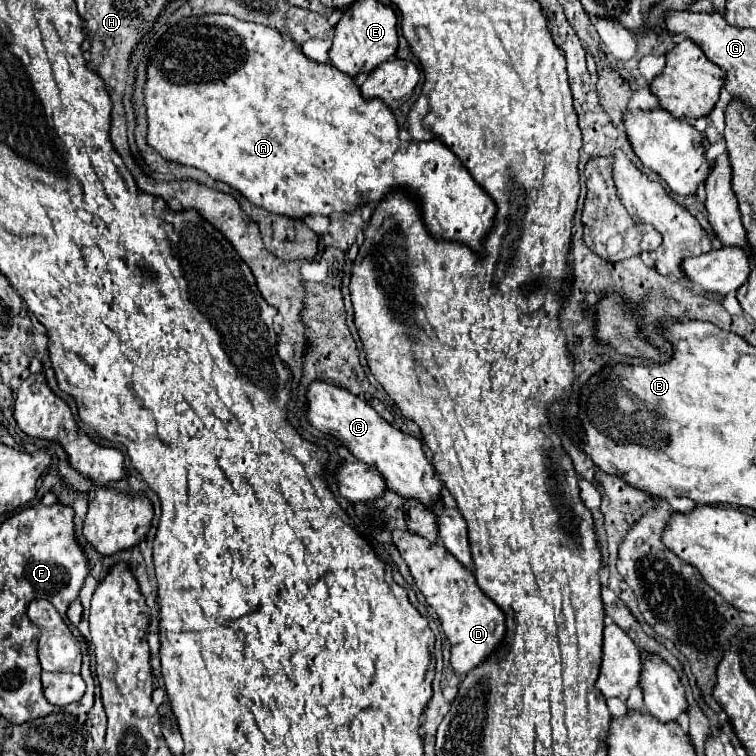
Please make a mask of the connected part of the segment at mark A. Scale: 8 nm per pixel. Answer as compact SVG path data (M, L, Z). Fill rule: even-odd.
M231 14L189 16L189 18L179 20L161 36L161 40L151 50L149 62L147 62L147 82L143 86L143 92L145 92L145 108L147 108L147 122L149 122L147 144L151 148L155 148L163 158L167 158L171 162L177 162L183 166L195 166L195 168L207 172L211 178L229 184L231 188L239 190L251 204L257 204L259 208L269 210L271 214L281 214L281 216L289 216L289 218L303 218L307 214L323 214L323 216L331 216L335 212L345 214L345 212L359 208L361 204L377 204L383 200L383 196L389 190L401 186L401 188L411 190L419 198L423 222L425 222L429 234L439 240L457 240L457 242L463 242L463 244L471 246L473 250L477 250L483 244L485 234L493 226L493 218L495 218L493 200L489 200L485 196L485 190L481 190L481 186L477 182L473 182L471 174L465 172L465 166L461 164L461 160L449 148L445 148L443 142L439 142L439 140L401 142L397 122L395 122L391 110L381 100L365 100L361 96L359 86L355 84L355 80L351 76L341 74L331 64L319 64L319 62L309 60L295 42L283 40L283 36L277 30L267 28L263 24L243 22L243 20L233 18Z

